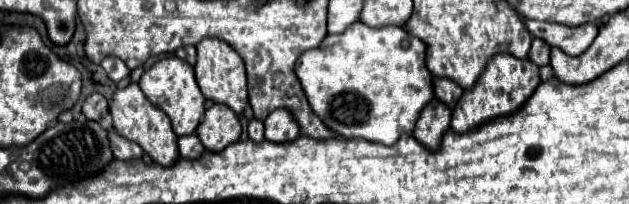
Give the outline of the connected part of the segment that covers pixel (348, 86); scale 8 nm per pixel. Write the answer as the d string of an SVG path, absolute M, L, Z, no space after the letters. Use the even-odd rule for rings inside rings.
M356 21L340 35L328 35L320 47L304 51L296 63L296 75L314 113L346 139L366 139L394 145L402 133L412 133L420 111L434 99L434 77L426 67L426 45L402 27L372 29Z

